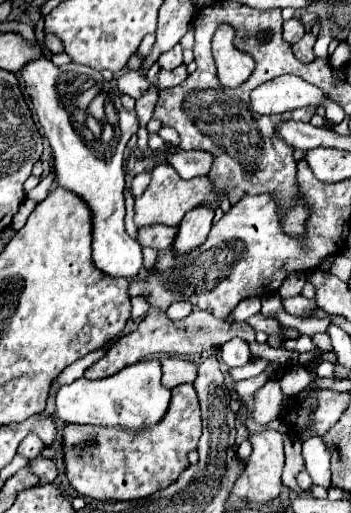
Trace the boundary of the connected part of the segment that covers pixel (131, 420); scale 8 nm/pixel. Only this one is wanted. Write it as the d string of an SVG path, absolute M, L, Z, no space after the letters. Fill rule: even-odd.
M152 358L126 366L118 374L102 380L80 378L68 386L62 386L56 396L56 418L66 424L92 424L106 428L120 426L132 428L132 432L142 432L166 416L170 396L170 388L162 386L160 360Z

